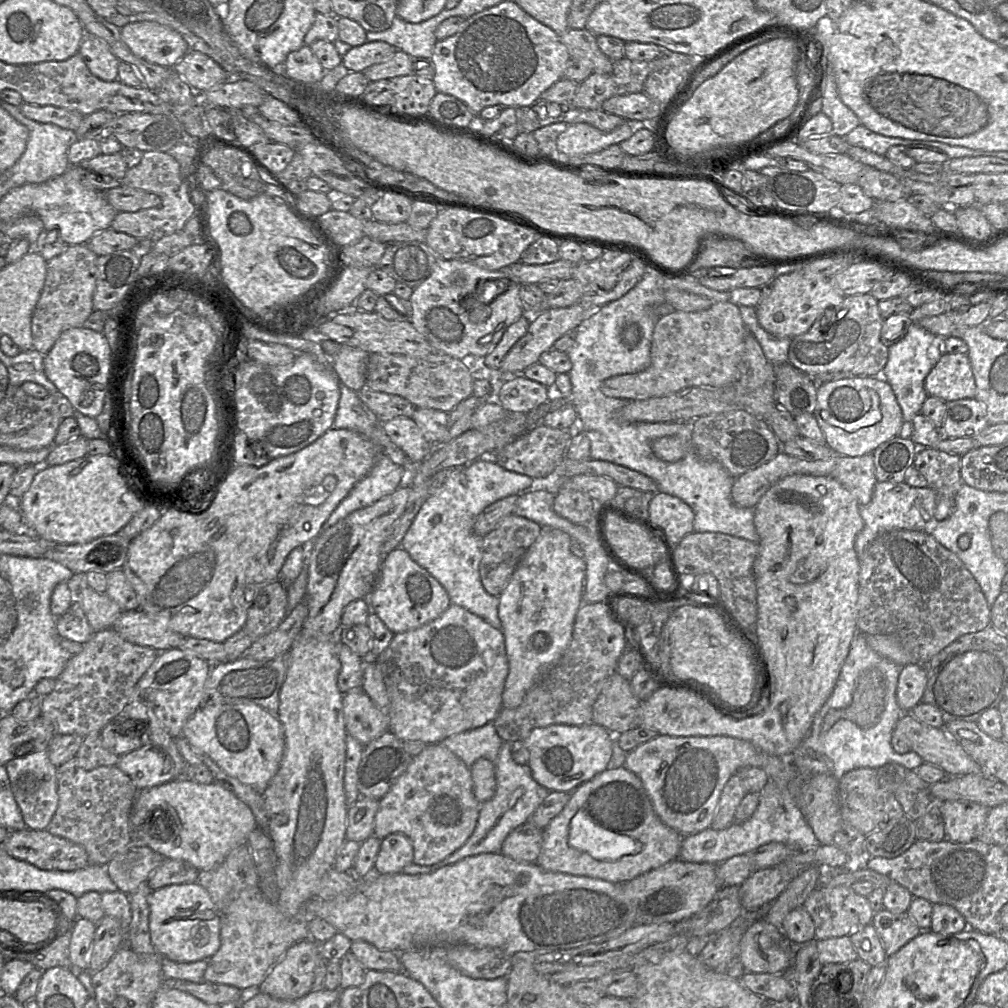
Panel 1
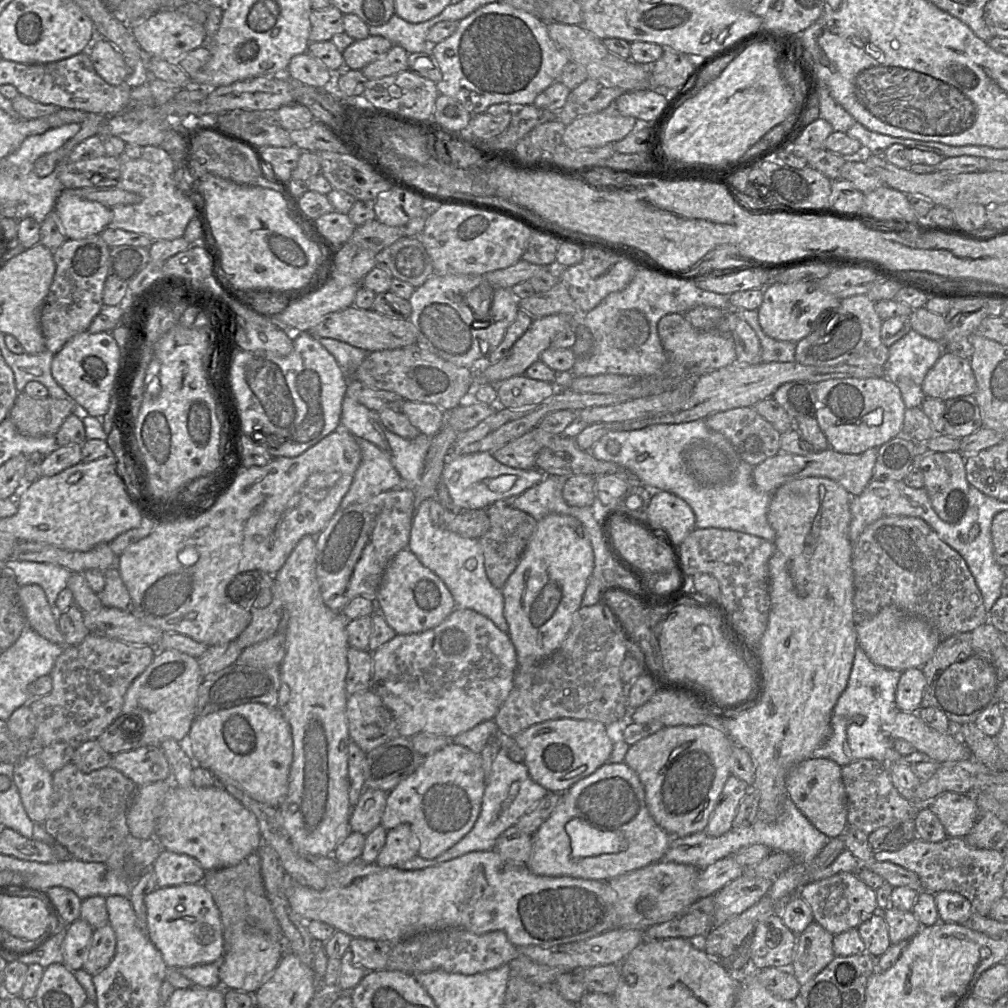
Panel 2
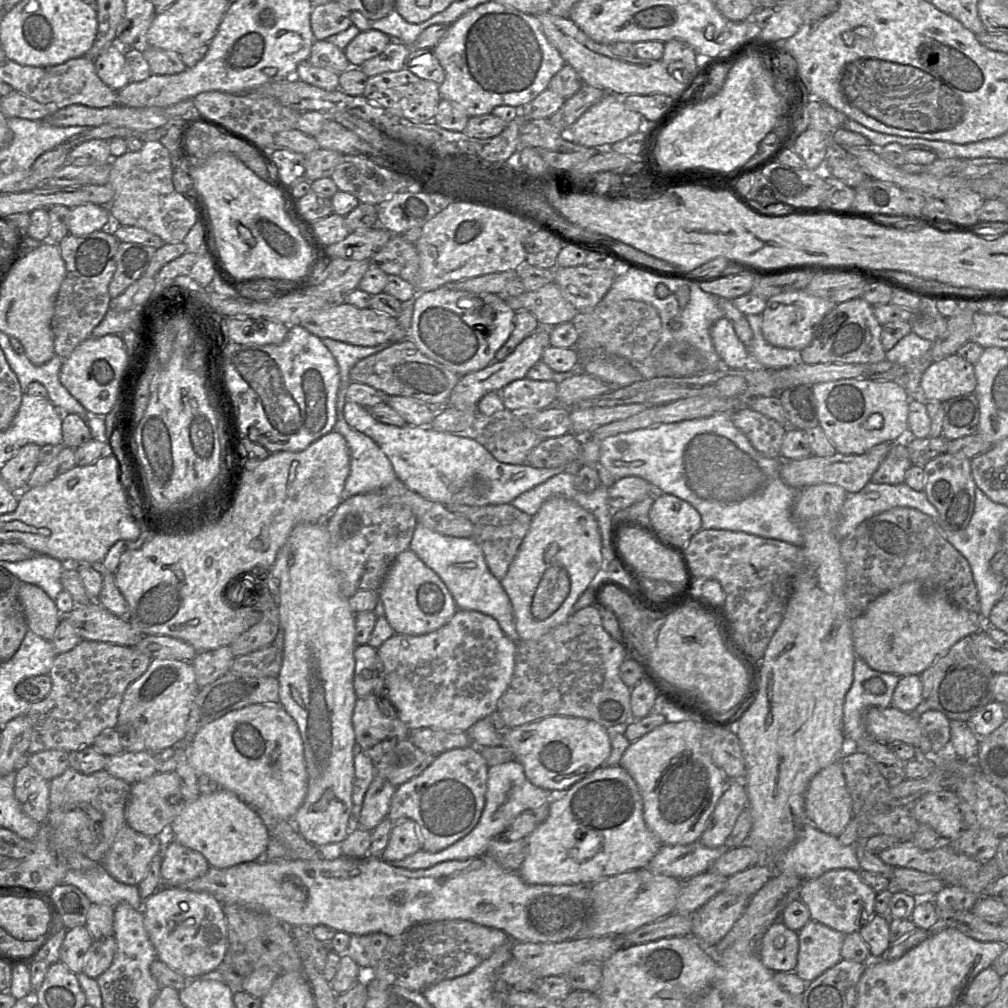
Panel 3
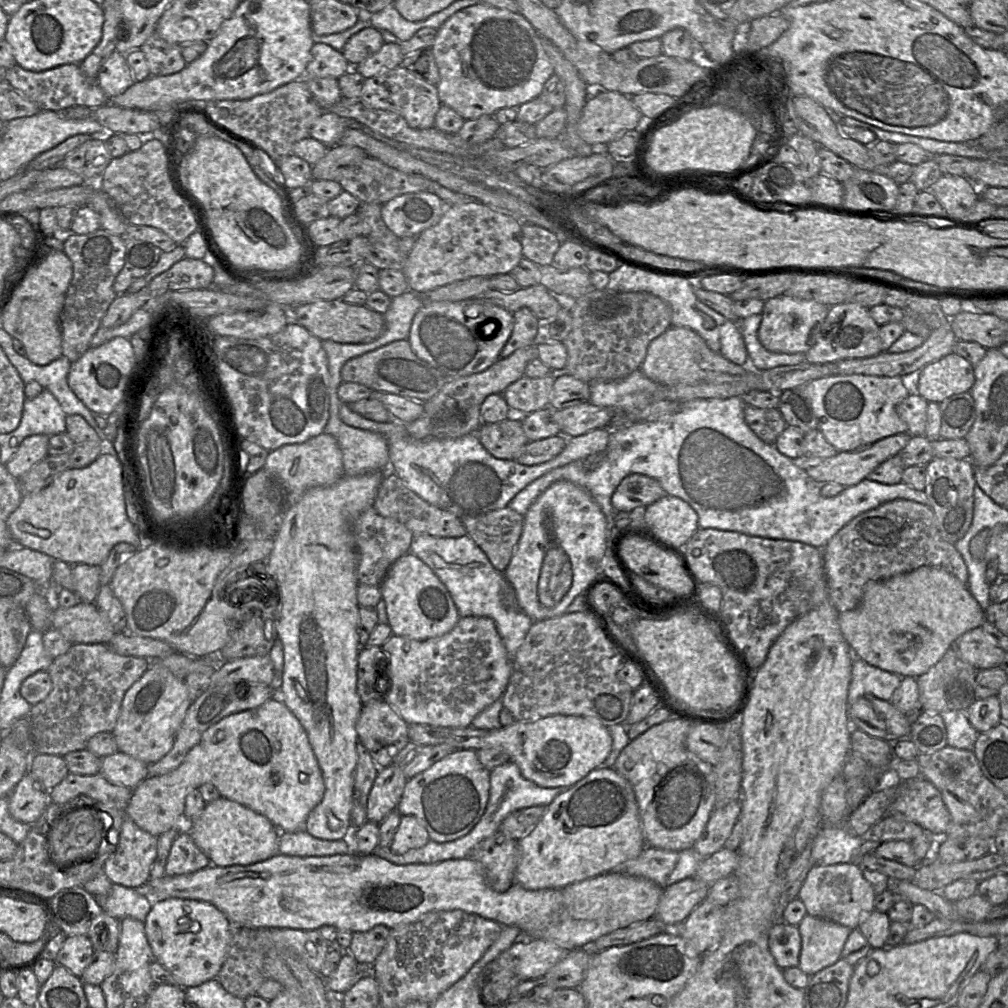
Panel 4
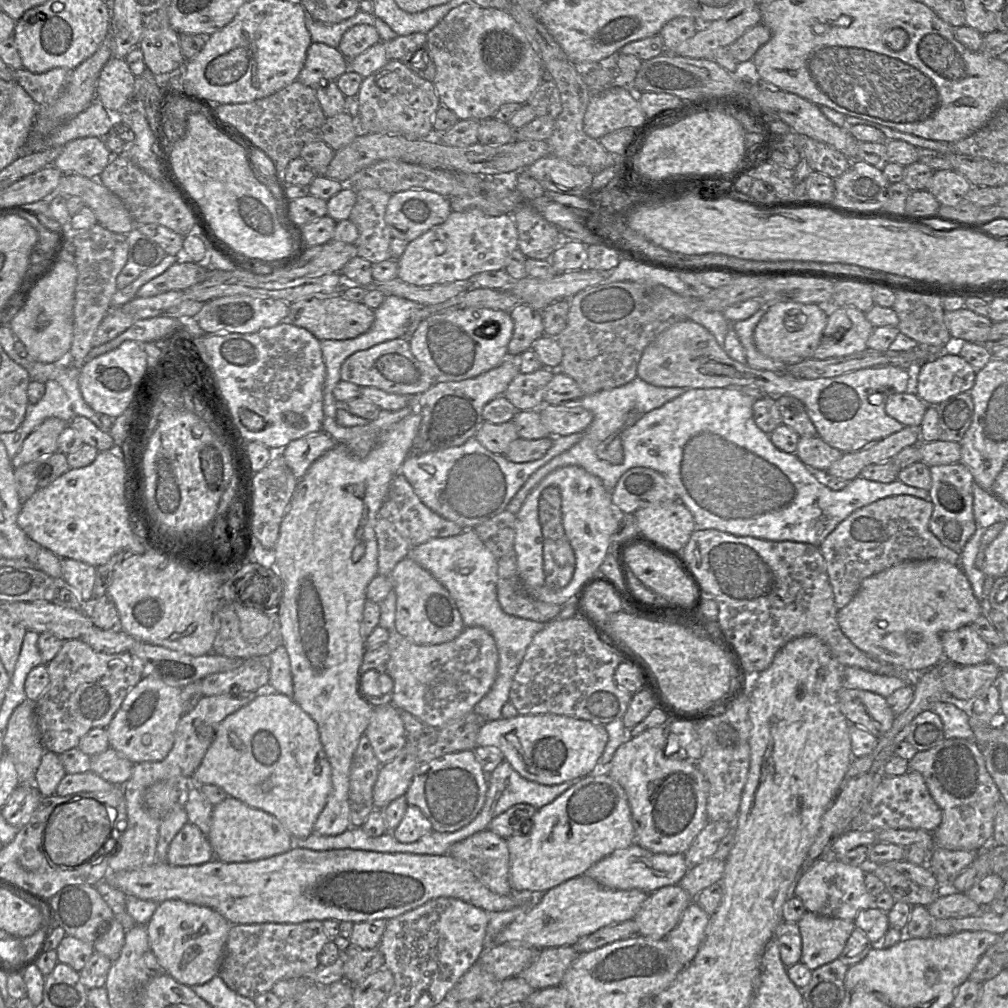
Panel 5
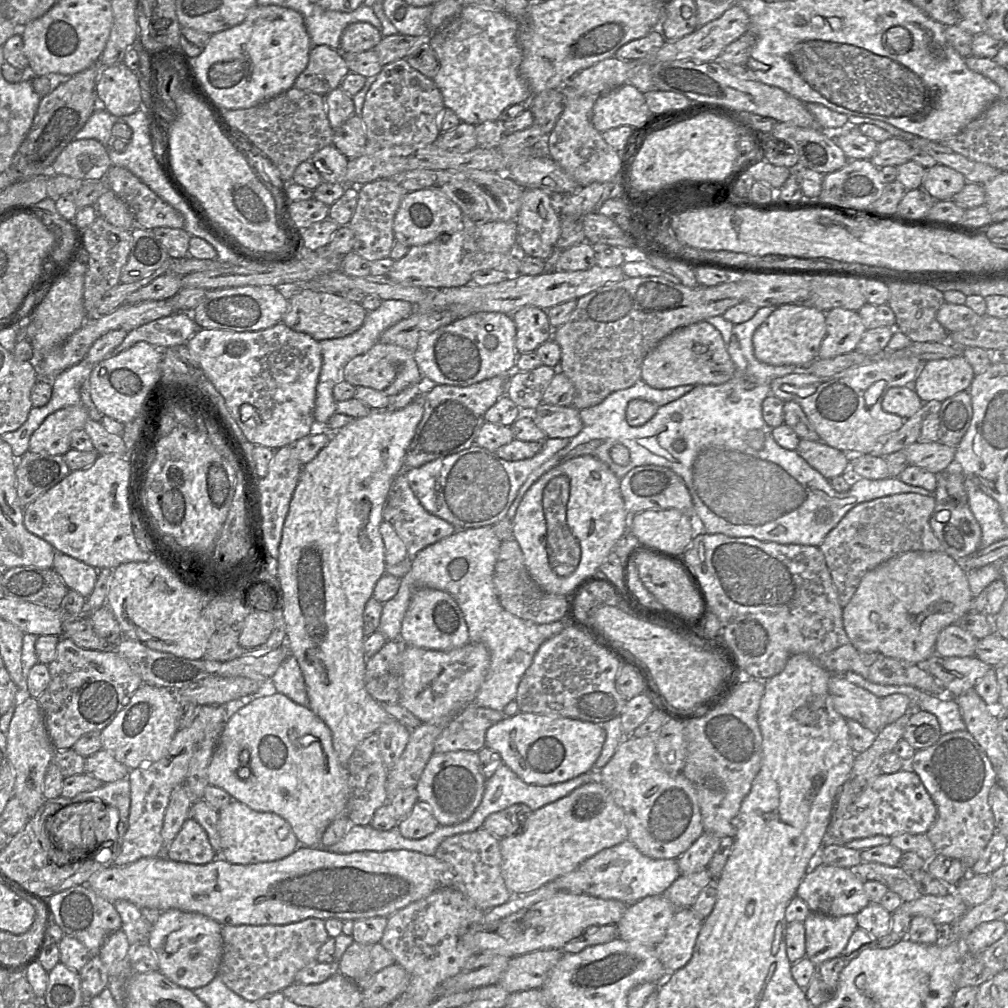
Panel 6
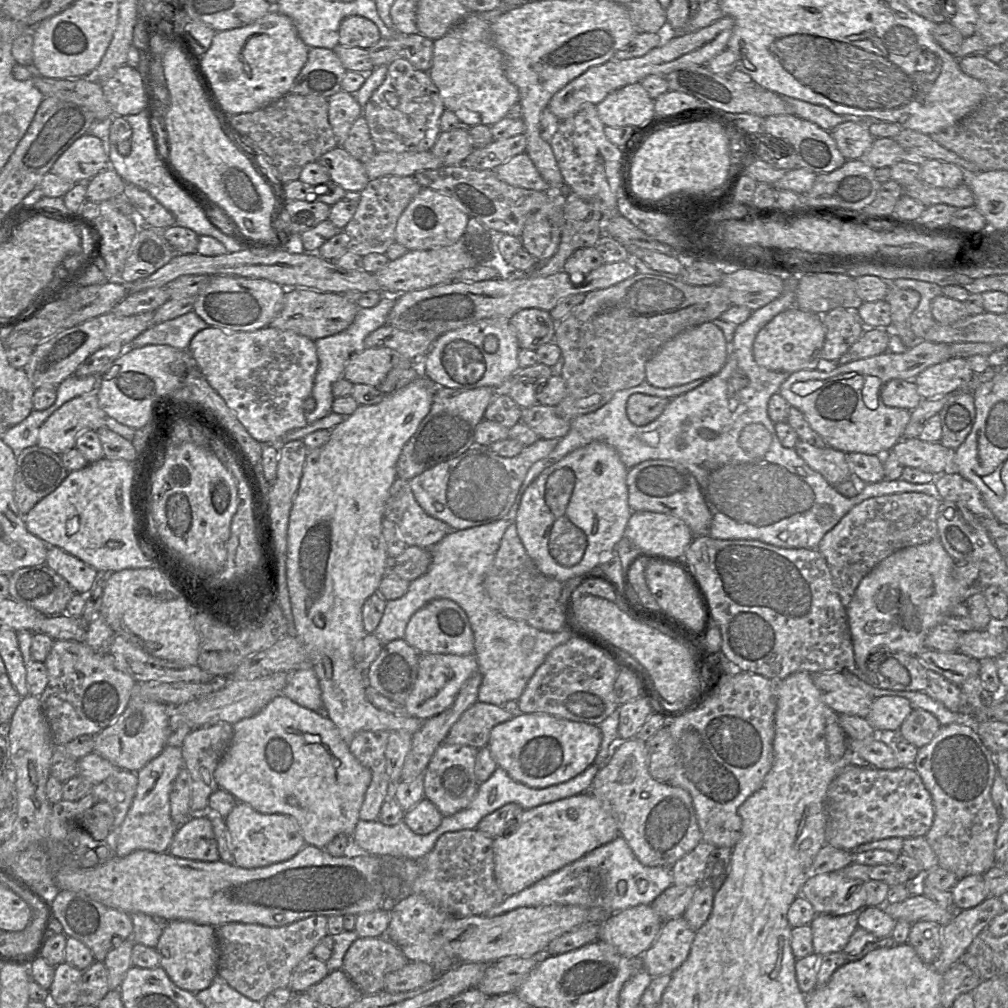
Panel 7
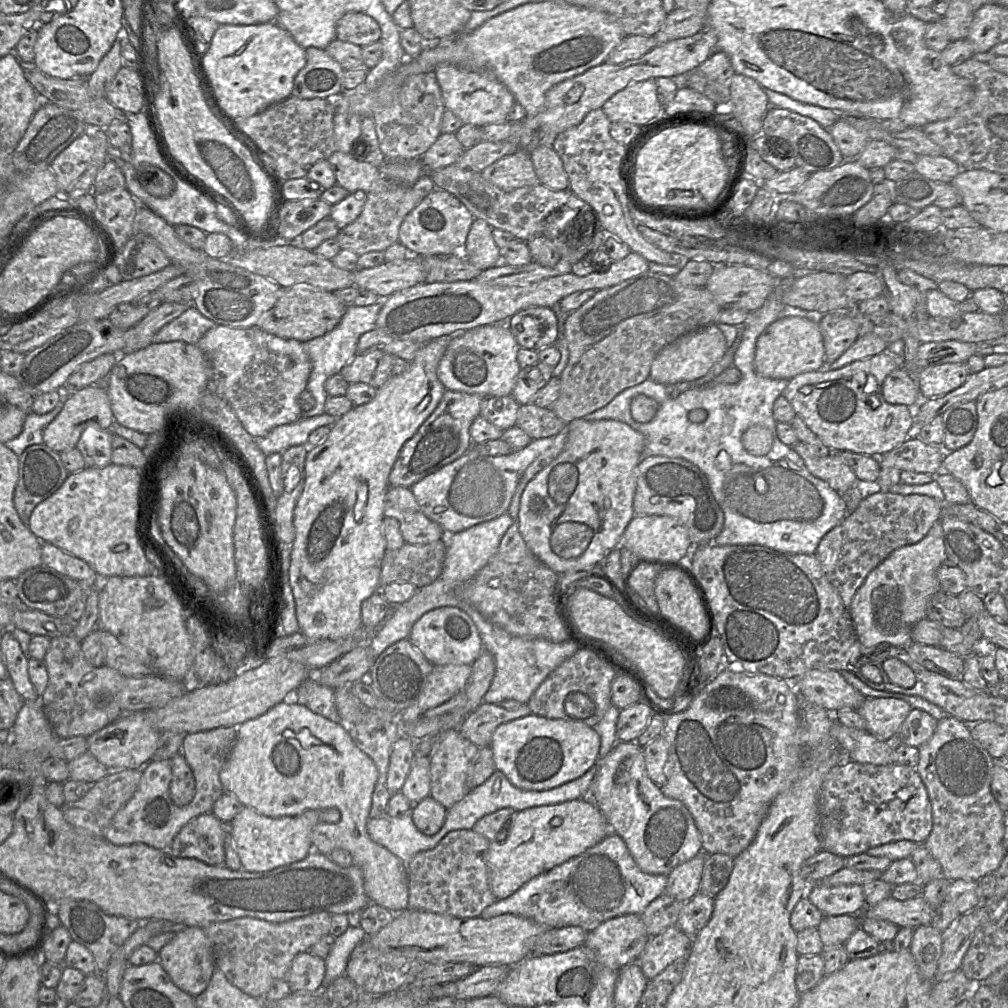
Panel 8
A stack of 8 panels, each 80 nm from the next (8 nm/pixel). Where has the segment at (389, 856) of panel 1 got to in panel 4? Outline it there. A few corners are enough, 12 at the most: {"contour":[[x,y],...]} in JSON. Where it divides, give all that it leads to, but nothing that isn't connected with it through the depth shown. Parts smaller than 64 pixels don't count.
{"contour":[[402,815],[389,845],[395,854],[423,847],[427,830]]}

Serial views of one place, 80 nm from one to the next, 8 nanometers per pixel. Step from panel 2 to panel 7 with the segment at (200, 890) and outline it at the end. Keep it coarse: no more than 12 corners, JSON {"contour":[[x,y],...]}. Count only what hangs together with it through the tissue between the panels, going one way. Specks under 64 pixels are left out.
{"contour":[[167,922],[155,949],[180,989],[218,975],[213,926]]}

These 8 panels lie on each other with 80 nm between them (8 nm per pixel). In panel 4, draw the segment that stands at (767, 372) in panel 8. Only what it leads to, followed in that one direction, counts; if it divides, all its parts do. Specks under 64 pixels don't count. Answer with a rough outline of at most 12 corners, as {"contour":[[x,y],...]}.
{"contour":[[779,295],[764,302],[758,339],[806,353],[829,306]]}

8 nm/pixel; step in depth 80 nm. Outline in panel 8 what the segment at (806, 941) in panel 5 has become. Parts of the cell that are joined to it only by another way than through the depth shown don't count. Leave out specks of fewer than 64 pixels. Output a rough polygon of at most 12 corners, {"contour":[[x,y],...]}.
{"contour":[[861,914],[824,915],[817,930],[824,948],[844,945]]}

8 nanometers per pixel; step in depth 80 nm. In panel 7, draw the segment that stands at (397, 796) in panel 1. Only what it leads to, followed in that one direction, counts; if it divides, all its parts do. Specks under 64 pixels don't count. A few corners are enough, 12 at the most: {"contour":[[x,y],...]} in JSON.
{"contour":[[443,742],[424,772],[424,798],[443,816],[477,794],[477,748]]}

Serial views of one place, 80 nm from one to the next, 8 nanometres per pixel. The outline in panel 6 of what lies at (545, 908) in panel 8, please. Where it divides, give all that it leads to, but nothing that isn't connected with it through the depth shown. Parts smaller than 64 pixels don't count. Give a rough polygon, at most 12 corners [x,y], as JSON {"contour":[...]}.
{"contour":[[626,840],[572,872],[485,911],[494,923],[560,892],[629,906],[662,894],[677,859]]}

